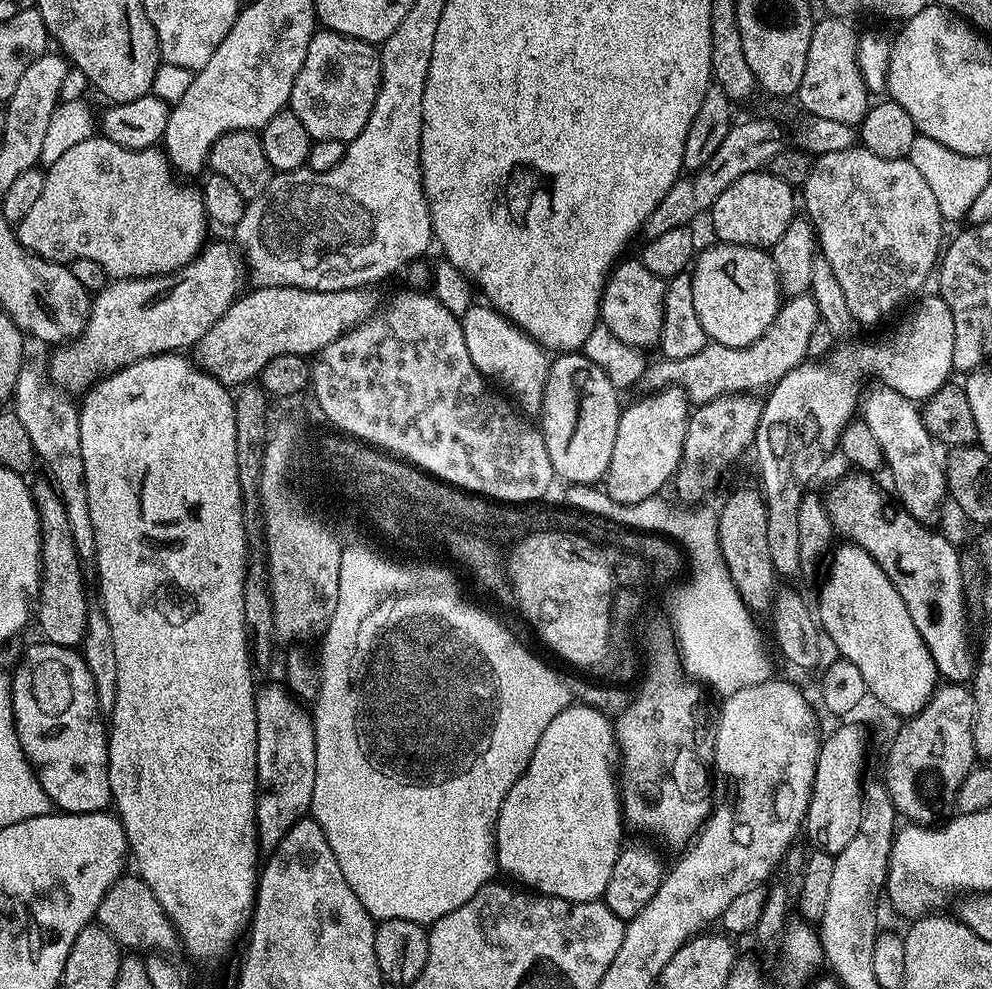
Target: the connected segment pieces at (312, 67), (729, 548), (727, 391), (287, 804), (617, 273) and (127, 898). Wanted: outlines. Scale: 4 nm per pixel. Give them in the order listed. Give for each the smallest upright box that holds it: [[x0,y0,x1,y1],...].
[[290,30,380,141],[718,487,778,614],[642,294,820,406],[256,683,316,850],[600,258,665,350],[94,874,178,954]]

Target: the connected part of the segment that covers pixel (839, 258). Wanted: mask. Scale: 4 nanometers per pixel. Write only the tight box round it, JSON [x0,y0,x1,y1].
[802,146,944,326]

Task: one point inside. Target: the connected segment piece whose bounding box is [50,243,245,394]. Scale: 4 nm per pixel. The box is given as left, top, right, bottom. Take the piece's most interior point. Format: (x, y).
(125, 323)

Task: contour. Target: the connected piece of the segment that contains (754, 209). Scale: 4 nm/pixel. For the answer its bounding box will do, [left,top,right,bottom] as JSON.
[710,170,798,249]

